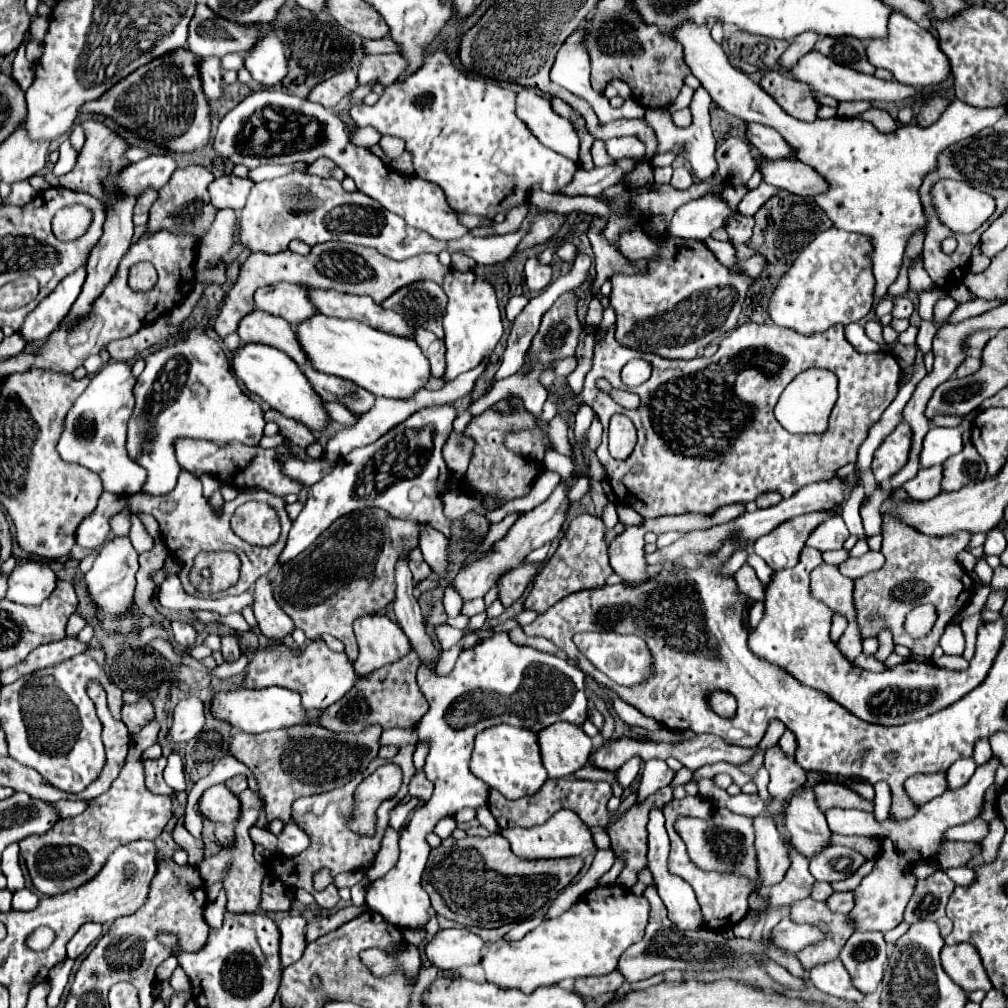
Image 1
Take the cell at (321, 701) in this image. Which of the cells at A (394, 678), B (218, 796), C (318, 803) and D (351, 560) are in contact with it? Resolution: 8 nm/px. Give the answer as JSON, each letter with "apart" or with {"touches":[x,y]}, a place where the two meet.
{"A":{"touches":[345,694]},"B":"apart","C":"apart","D":{"touches":[348,657]}}

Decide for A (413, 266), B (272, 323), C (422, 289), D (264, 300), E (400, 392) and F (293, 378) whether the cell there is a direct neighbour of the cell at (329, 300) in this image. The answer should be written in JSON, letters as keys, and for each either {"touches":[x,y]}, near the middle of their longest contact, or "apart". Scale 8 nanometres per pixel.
{"A":{"touches":[346,292]},"B":"apart","C":{"touches":[399,315]},"D":{"touches":[311,300]},"E":{"touches":[365,324]},"F":"apart"}

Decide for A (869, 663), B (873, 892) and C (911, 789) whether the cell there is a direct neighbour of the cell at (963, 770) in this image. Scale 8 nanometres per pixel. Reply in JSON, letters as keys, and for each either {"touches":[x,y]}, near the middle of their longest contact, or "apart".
{"A":"apart","B":{"touches":[966,781]},"C":{"touches":[946,780]}}

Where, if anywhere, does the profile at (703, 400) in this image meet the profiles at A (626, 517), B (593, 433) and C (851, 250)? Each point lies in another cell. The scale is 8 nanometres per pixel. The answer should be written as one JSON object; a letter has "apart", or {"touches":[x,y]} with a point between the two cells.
{"A":{"touches":[630,507]},"B":{"touches":[603,430]},"C":{"touches":[805,333]}}

